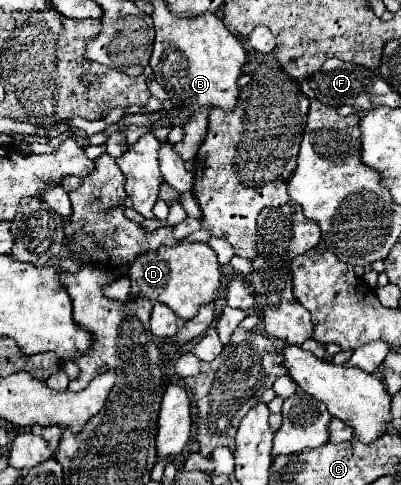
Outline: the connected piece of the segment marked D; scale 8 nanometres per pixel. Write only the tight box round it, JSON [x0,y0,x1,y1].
[130,243,222,319]

